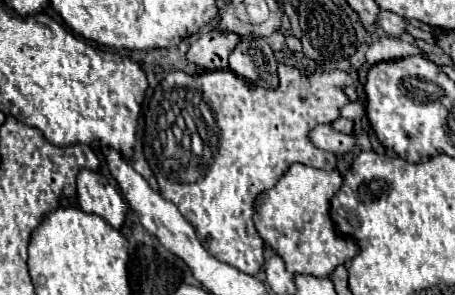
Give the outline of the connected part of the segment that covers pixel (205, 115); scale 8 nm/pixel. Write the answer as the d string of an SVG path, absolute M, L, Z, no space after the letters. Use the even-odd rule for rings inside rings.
M278 64L278 76L280 76L280 88L278 90L266 90L266 88L258 88L248 84L246 80L242 80L240 76L236 76L232 70L214 70L214 72L202 72L196 76L188 76L184 72L170 72L166 74L166 78L160 82L160 86L154 90L154 96L150 98L148 106L144 108L144 156L154 172L154 176L158 178L160 184L160 194L174 202L176 208L180 210L180 214L192 224L198 240L202 242L202 246L220 262L226 262L234 268L238 268L244 274L252 274L256 276L264 264L264 240L260 238L260 234L254 228L254 202L258 198L258 194L262 194L264 190L270 190L280 176L288 170L290 164L300 162L306 166L314 166L314 168L322 168L322 170L334 170L336 168L336 156L316 148L310 140L308 140L308 132L316 126L316 124L330 124L332 120L336 120L340 114L340 106L344 106L348 102L348 96L344 92L342 86L346 86L350 82L346 72L334 70L334 72L314 72L312 76L302 76L294 66L286 66L286 64Z

